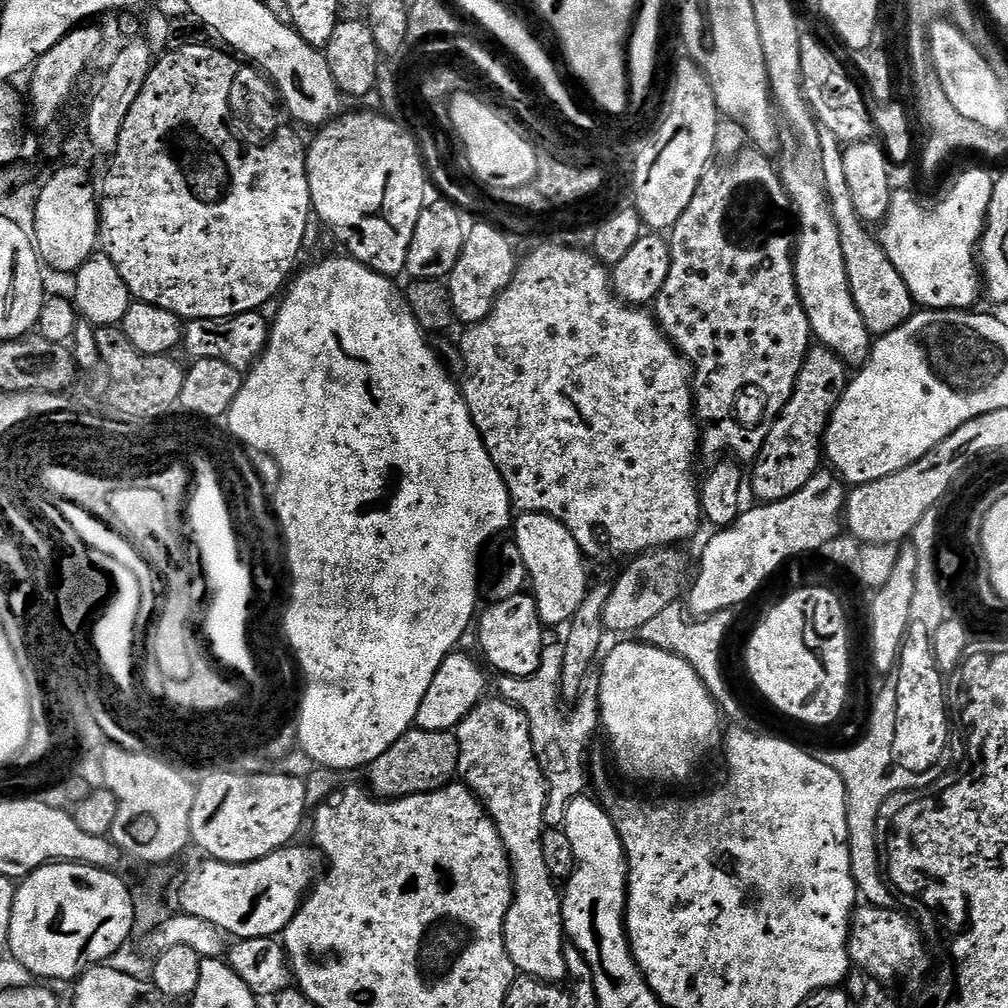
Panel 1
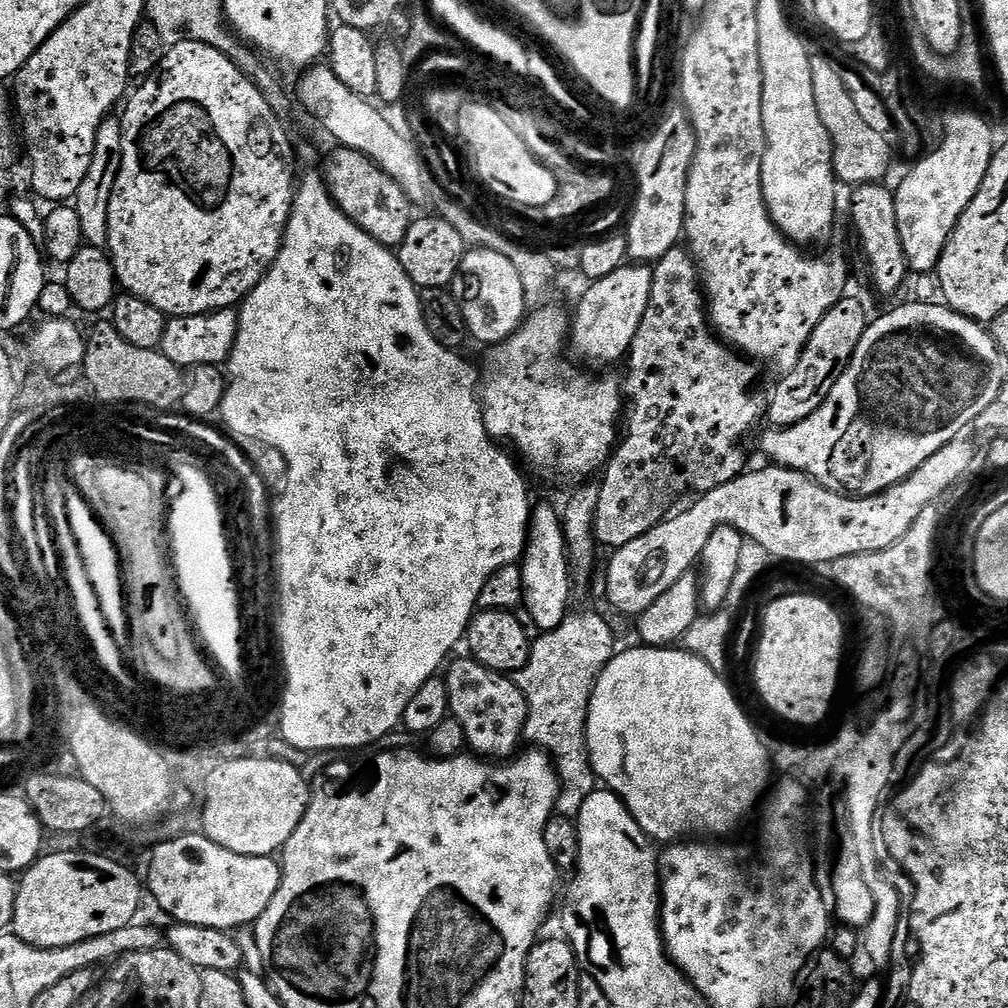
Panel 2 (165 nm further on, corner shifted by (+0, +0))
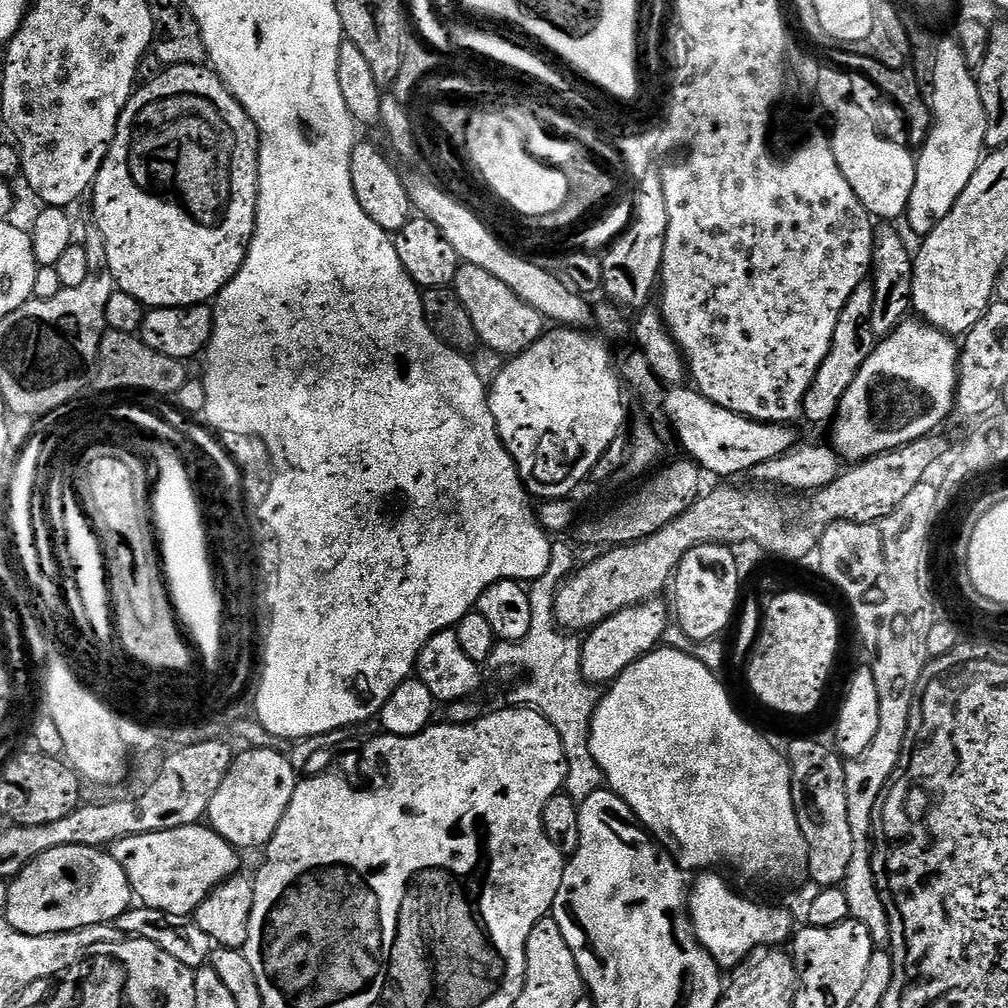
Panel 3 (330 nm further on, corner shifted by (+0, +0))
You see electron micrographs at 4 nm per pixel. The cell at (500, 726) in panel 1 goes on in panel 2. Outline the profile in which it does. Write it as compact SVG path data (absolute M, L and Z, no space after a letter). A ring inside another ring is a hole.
M471 658L455 660L446 668L448 711L451 719L462 726L465 745L475 755L492 762L511 757L521 747L519 744L522 744L524 723L528 717L522 690L511 675L490 670Z

